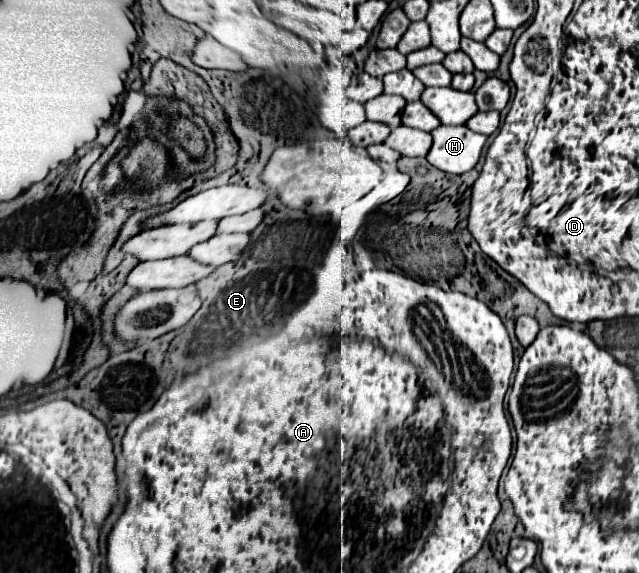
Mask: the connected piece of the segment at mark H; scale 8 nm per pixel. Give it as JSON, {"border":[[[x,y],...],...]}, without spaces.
{"border":[[[441,124],[431,132],[433,144],[427,152],[427,162],[449,174],[469,172],[487,142],[487,136],[475,134],[467,126]]]}

